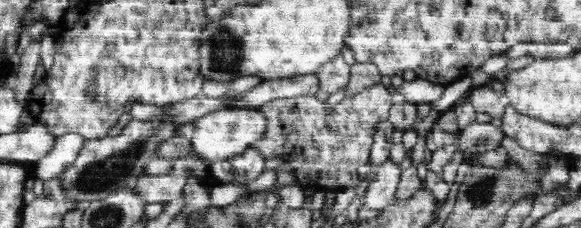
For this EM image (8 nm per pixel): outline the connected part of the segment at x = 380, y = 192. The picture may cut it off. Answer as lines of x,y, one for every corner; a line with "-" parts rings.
392,158
378,165
376,179
369,185
366,190
365,200
362,202
372,209
385,205
390,197
396,195
401,181
401,174
402,164
392,160

